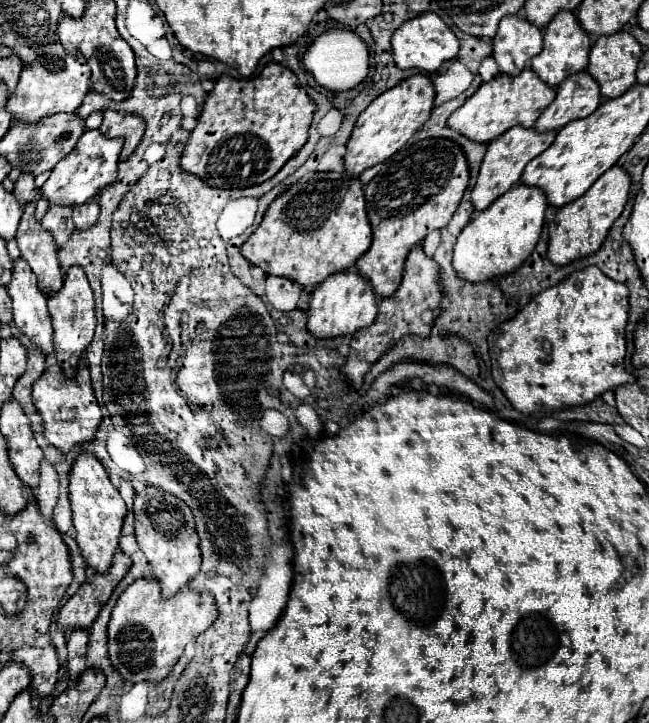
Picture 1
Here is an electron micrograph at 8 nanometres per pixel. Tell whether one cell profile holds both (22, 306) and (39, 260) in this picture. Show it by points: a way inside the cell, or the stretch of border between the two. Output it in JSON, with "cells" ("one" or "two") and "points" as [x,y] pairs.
{"cells":"two","points":[[21,258],[29,263],[32,272],[37,276],[41,291],[48,296]]}

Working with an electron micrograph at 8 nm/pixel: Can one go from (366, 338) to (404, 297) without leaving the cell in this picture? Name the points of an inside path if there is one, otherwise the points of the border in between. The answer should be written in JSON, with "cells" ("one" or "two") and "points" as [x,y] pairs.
{"cells":"one","points":[[386,337],[403,303]]}

